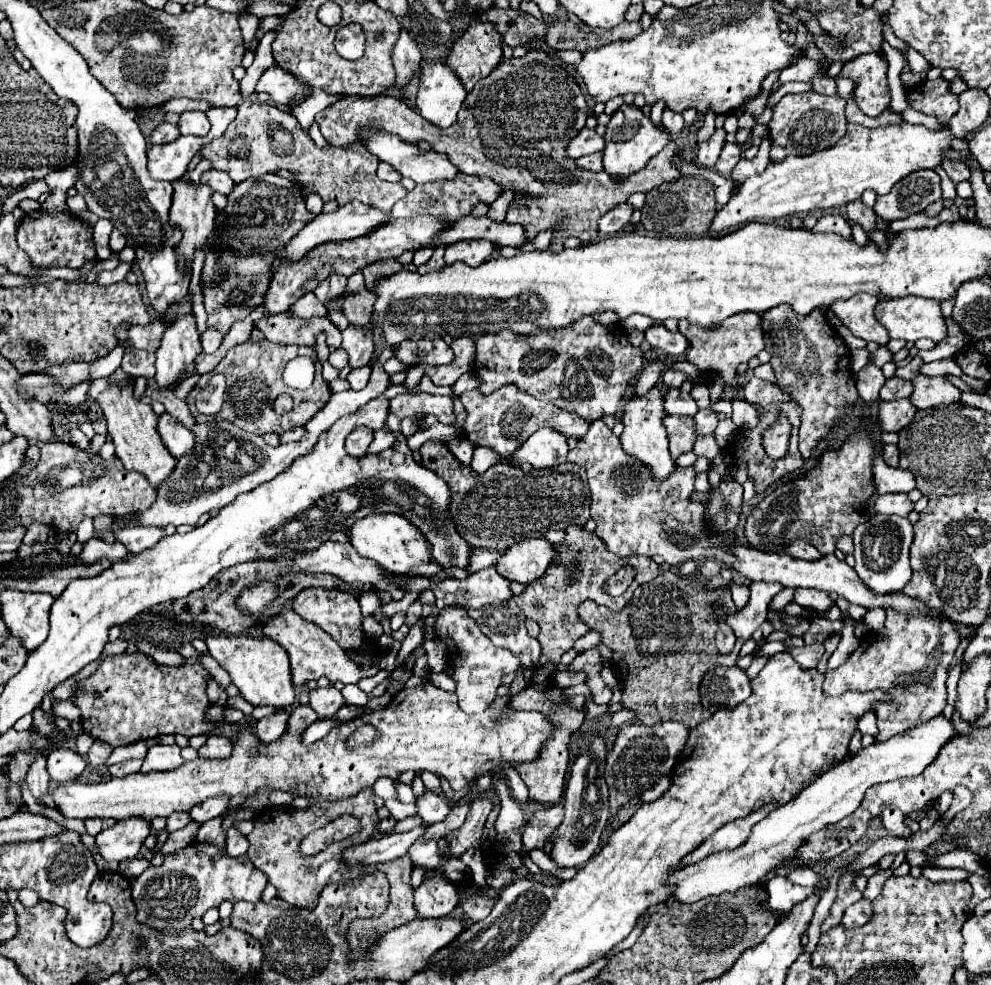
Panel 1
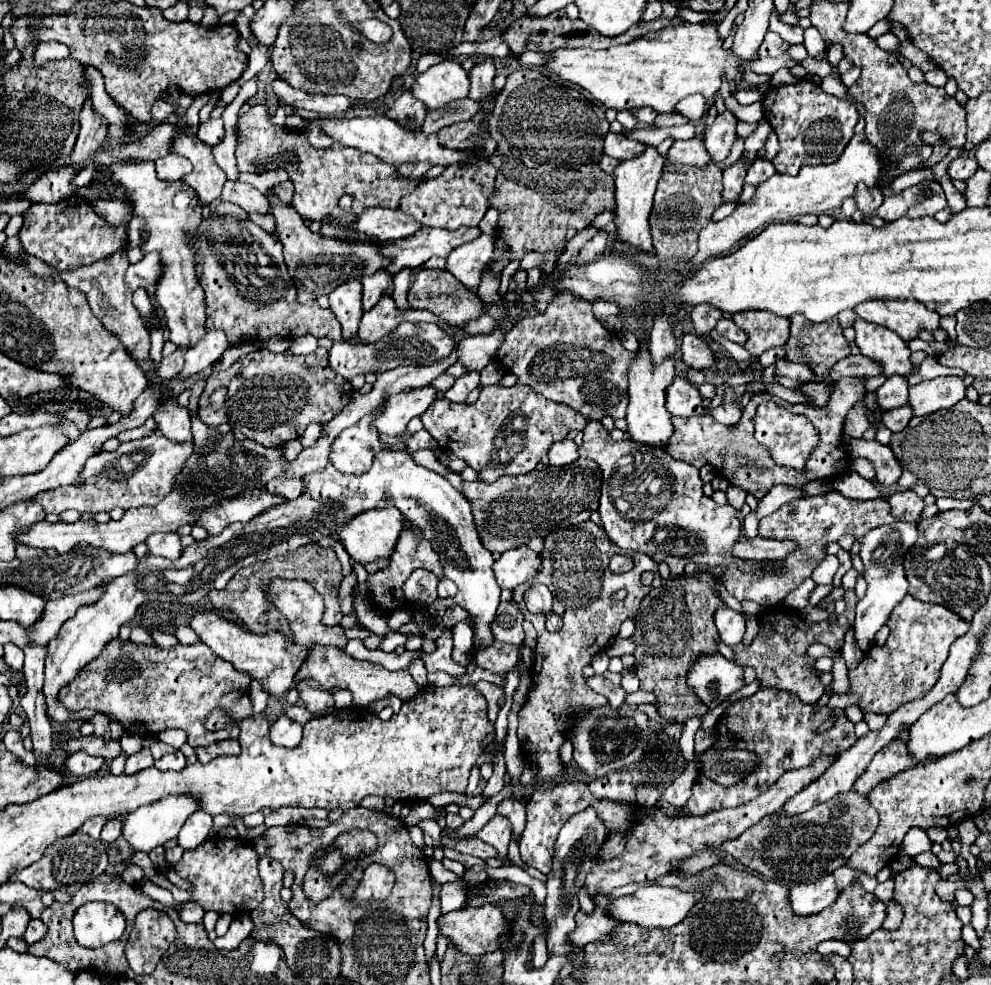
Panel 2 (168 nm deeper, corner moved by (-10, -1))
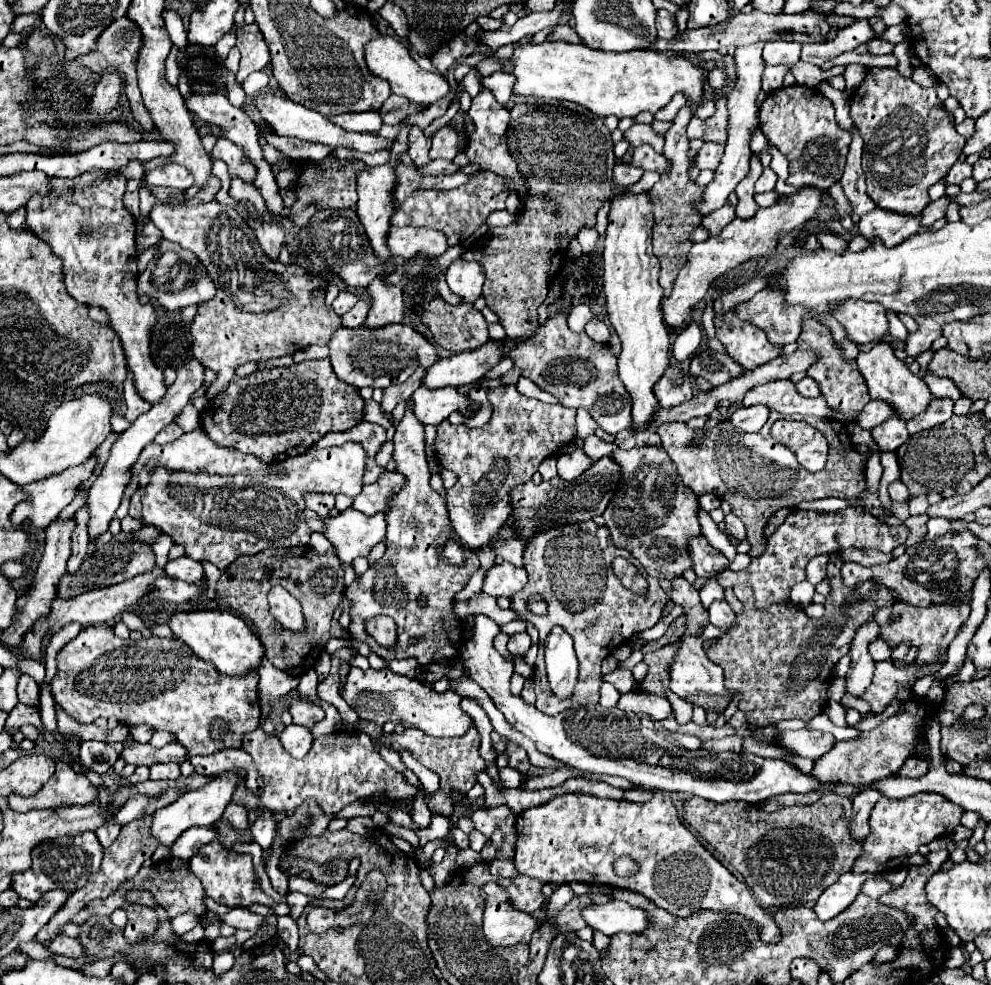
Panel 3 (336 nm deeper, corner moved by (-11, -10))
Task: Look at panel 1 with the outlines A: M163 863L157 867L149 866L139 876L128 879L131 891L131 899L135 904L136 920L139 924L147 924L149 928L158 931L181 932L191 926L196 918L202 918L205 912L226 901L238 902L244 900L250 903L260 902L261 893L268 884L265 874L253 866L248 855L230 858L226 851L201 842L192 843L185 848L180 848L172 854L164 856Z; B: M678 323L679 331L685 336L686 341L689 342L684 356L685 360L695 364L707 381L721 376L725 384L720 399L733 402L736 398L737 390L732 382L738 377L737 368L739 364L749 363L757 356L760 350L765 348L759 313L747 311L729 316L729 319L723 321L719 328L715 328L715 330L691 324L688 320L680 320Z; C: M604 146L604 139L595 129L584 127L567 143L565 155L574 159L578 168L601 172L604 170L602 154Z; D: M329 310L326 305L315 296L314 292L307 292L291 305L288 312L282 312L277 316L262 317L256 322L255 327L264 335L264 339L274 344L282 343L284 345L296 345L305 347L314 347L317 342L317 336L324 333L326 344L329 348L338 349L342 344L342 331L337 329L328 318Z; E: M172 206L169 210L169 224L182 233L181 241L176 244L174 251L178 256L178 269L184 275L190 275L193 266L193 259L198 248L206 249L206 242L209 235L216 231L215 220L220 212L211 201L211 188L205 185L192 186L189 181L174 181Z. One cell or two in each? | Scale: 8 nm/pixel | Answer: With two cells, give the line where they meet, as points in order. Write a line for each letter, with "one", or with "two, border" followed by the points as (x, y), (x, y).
A: one
B: one
C: two, border (601, 151), (581, 155), (574, 159)
D: two, border (287, 312), (294, 317), (303, 319), (319, 316), (327, 317)
E: one

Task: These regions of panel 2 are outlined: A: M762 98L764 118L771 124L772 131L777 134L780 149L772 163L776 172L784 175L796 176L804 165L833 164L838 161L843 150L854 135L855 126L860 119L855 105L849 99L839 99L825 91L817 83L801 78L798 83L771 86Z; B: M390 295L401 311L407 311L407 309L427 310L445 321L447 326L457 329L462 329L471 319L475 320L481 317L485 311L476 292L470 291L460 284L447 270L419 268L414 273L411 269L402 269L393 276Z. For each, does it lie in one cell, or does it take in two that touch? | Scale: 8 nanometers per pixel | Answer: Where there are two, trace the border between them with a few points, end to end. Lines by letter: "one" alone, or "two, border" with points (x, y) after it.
A: one
B: two, border (415, 273), (406, 293), (410, 308)

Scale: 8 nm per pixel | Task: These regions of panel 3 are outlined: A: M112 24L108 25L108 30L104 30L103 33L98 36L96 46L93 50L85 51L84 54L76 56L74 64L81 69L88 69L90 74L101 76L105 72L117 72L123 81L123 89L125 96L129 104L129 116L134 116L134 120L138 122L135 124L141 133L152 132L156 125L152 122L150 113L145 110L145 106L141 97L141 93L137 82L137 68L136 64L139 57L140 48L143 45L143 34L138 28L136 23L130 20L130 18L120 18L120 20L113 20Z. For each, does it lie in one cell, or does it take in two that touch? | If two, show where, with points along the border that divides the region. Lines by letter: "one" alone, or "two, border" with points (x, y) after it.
A: one

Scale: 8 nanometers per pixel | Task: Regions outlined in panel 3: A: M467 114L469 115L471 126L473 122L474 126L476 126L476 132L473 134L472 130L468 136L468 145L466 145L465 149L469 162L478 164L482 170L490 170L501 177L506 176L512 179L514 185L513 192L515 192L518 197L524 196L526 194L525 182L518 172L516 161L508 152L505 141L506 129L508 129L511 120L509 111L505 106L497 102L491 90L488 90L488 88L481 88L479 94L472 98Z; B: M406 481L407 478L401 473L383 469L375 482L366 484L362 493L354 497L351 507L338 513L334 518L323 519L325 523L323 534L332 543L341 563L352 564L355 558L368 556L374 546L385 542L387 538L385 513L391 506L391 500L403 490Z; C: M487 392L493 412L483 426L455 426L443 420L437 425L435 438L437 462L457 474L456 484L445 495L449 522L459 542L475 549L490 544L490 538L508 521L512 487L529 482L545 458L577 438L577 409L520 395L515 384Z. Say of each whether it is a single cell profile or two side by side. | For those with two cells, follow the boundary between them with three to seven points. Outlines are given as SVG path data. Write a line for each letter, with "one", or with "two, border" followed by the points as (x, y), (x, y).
A: one
B: two, border (351, 507), (367, 515), (378, 511), (384, 513)
C: one

